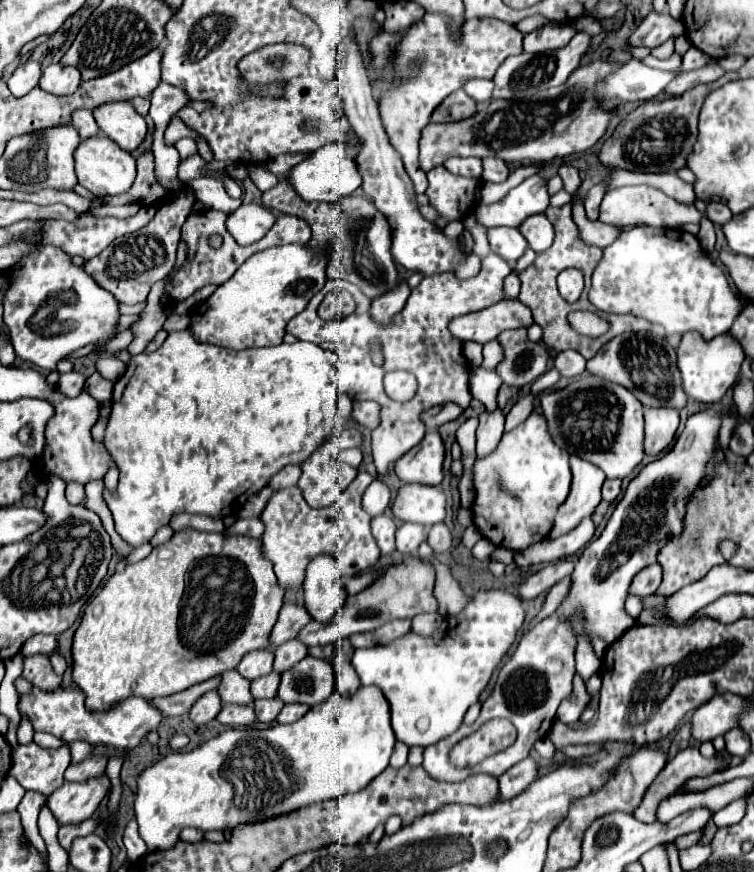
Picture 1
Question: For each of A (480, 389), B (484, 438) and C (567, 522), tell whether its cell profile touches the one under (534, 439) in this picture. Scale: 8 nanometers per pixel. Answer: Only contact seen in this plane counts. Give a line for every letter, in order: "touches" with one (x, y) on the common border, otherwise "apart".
A: apart
B: touches (494, 449)
C: touches (565, 498)

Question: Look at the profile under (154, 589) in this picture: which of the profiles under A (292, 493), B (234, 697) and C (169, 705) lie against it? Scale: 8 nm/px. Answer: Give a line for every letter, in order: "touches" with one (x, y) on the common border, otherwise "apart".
A: touches (272, 566)
B: touches (227, 670)
C: touches (185, 689)

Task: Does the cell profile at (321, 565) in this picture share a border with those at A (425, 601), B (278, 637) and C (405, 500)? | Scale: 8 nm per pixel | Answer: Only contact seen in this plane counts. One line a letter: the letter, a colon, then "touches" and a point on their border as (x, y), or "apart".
A: touches (332, 617)
B: touches (308, 611)
C: apart

